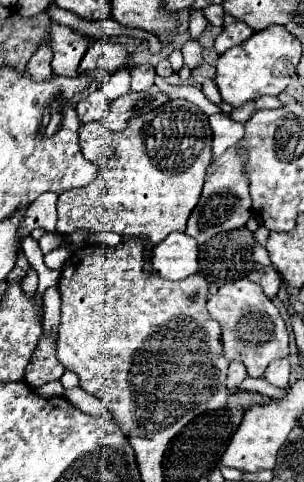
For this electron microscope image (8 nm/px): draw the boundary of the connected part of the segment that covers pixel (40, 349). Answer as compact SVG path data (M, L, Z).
M42 333L38 347L32 353L32 359L26 369L26 383L34 389L42 387L48 381L60 379L64 373L64 365L56 359L56 333Z

